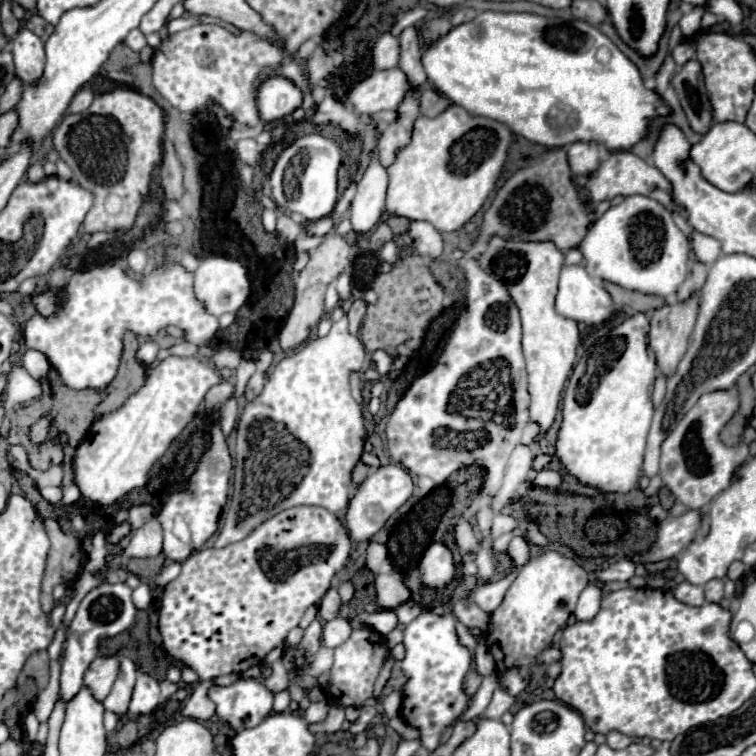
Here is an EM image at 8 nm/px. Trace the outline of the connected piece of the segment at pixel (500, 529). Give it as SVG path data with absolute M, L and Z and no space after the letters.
M496 515L492 523L492 535L500 537L506 531L514 531L518 527L518 519L512 515Z

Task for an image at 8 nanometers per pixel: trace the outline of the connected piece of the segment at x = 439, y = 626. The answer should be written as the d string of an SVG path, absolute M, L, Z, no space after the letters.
M422 611L410 625L406 625L404 629L404 647L406 647L406 657L398 663L400 671L406 677L406 683L402 685L402 695L406 699L402 699L400 711L402 711L402 719L404 723L416 727L420 731L420 743L428 749L434 751L440 743L440 737L444 733L444 729L448 725L452 725L468 707L470 699L466 695L466 675L472 669L472 653L468 647L464 647L458 639L456 633L456 621L450 613L430 613L430 611Z

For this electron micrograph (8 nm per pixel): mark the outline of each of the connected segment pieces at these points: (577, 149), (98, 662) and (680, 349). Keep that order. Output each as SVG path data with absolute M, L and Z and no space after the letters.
M576 141L572 145L566 147L568 151L568 161L570 161L570 167L576 175L586 175L586 173L592 173L598 163L600 163L600 157L598 157L598 145L594 141Z
M96 657L84 673L84 687L90 689L96 701L104 701L118 675L118 657Z
M692 293L686 301L666 303L652 311L650 347L656 353L658 367L664 375L674 373L686 353L688 339L696 325L700 295Z

